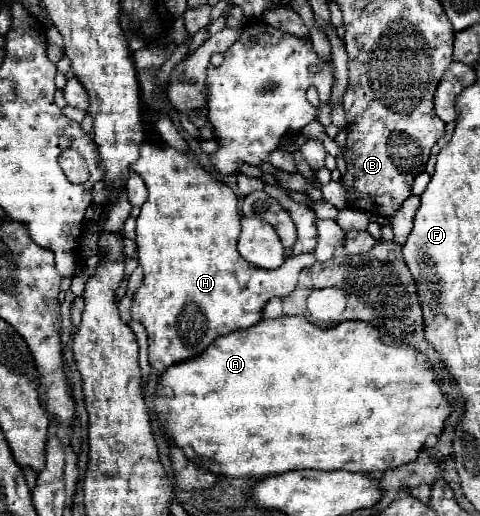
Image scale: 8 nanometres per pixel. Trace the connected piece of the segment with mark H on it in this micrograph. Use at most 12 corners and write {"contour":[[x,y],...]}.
{"contour":[[146,143],[130,315],[160,377],[256,325],[312,253],[236,251],[238,199]]}

